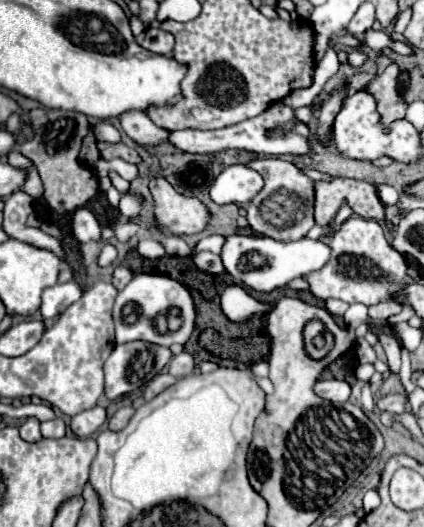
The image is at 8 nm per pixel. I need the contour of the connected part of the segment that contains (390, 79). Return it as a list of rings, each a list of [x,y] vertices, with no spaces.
[[[392,62],[384,74],[376,74],[374,80],[364,88],[376,98],[376,108],[380,110],[380,118],[384,118],[384,122],[405,117],[406,104],[398,92],[398,74],[400,68],[396,62]]]

